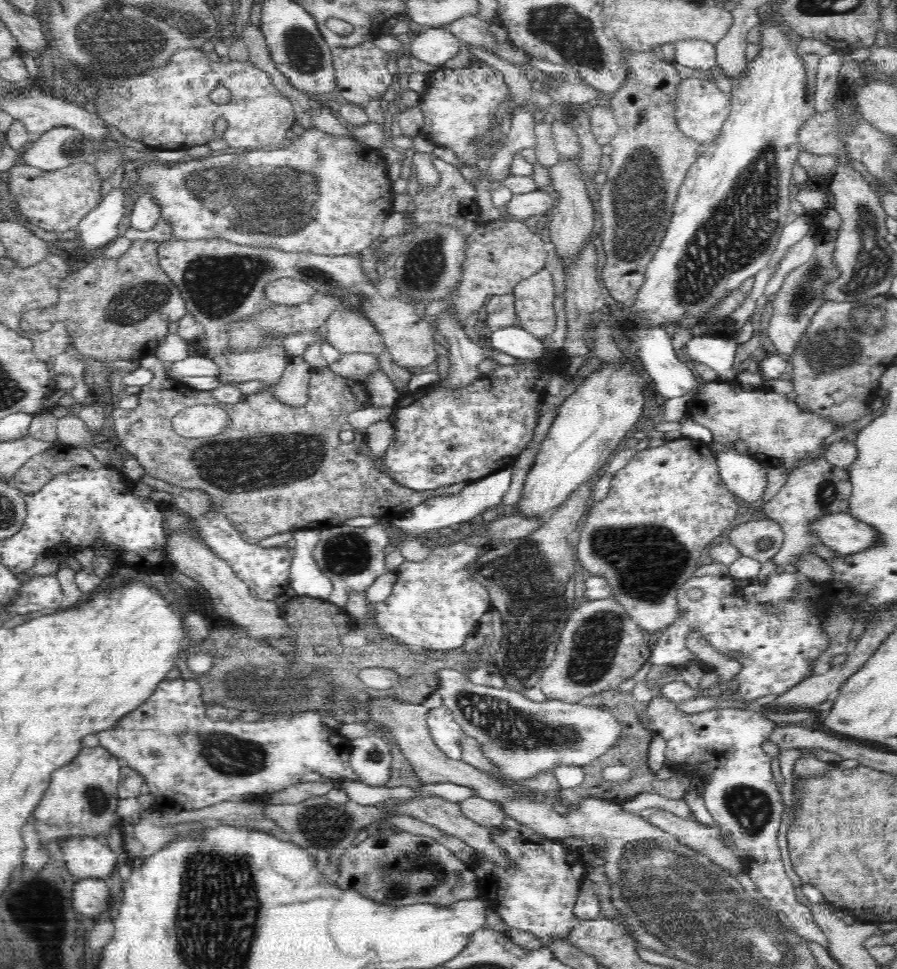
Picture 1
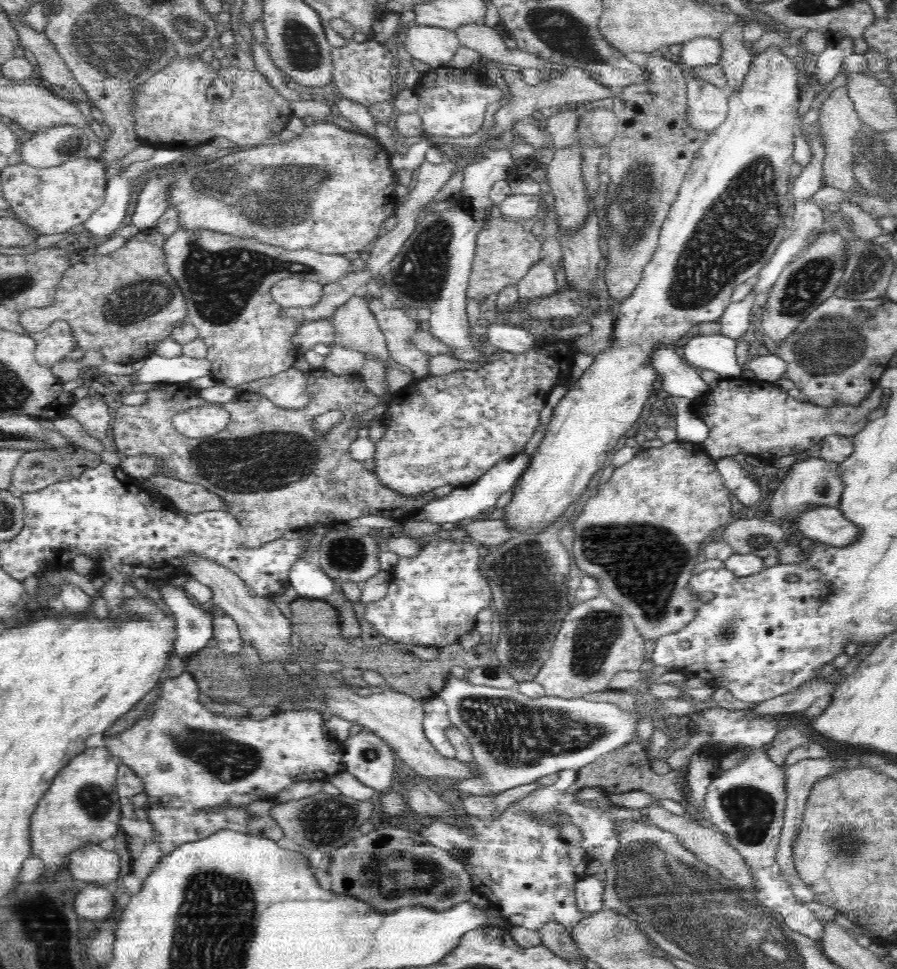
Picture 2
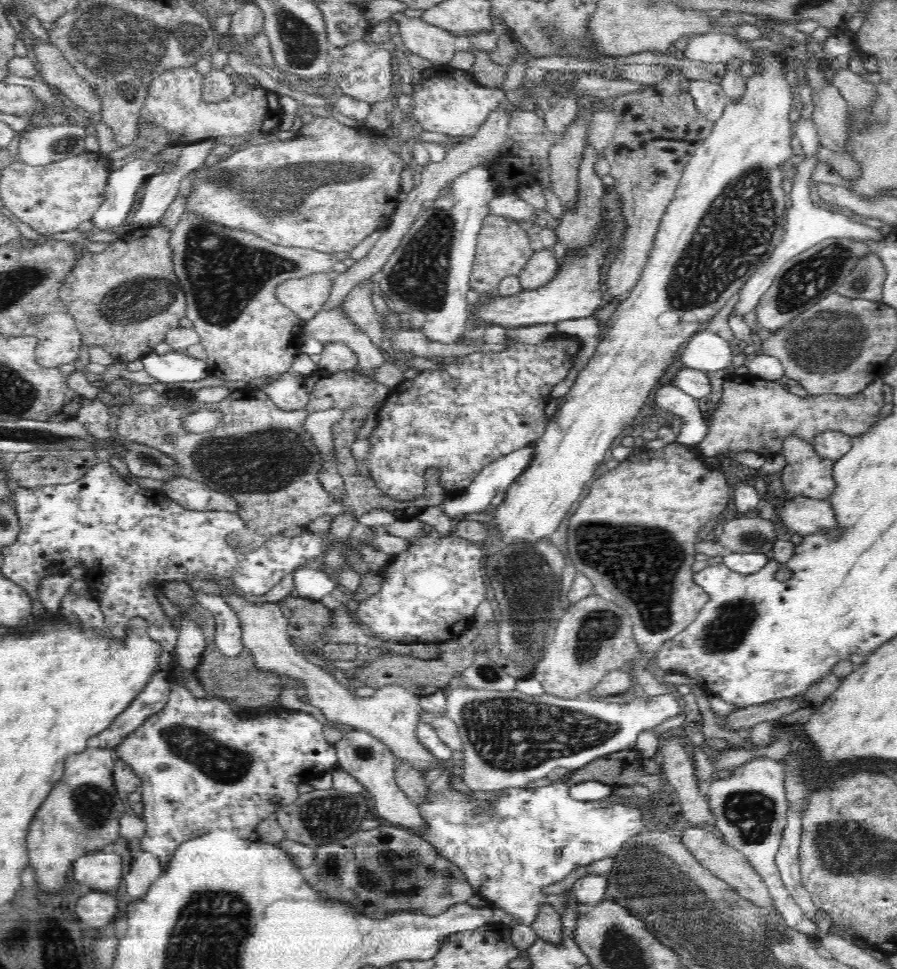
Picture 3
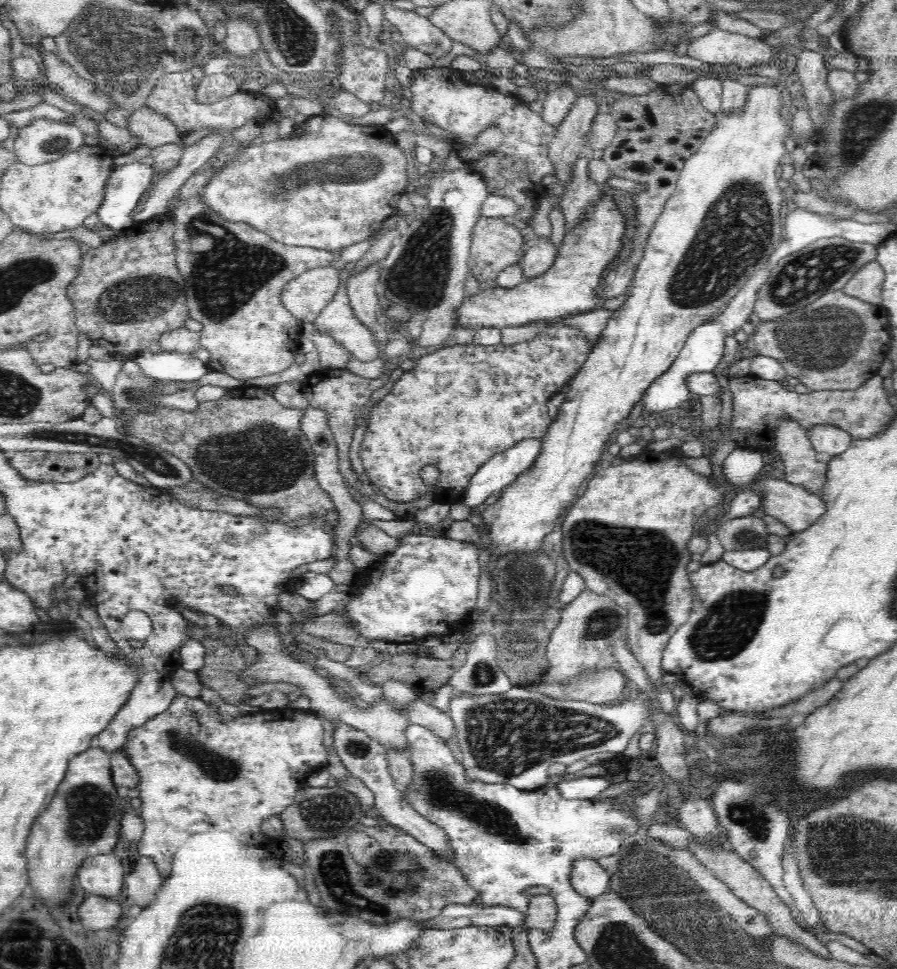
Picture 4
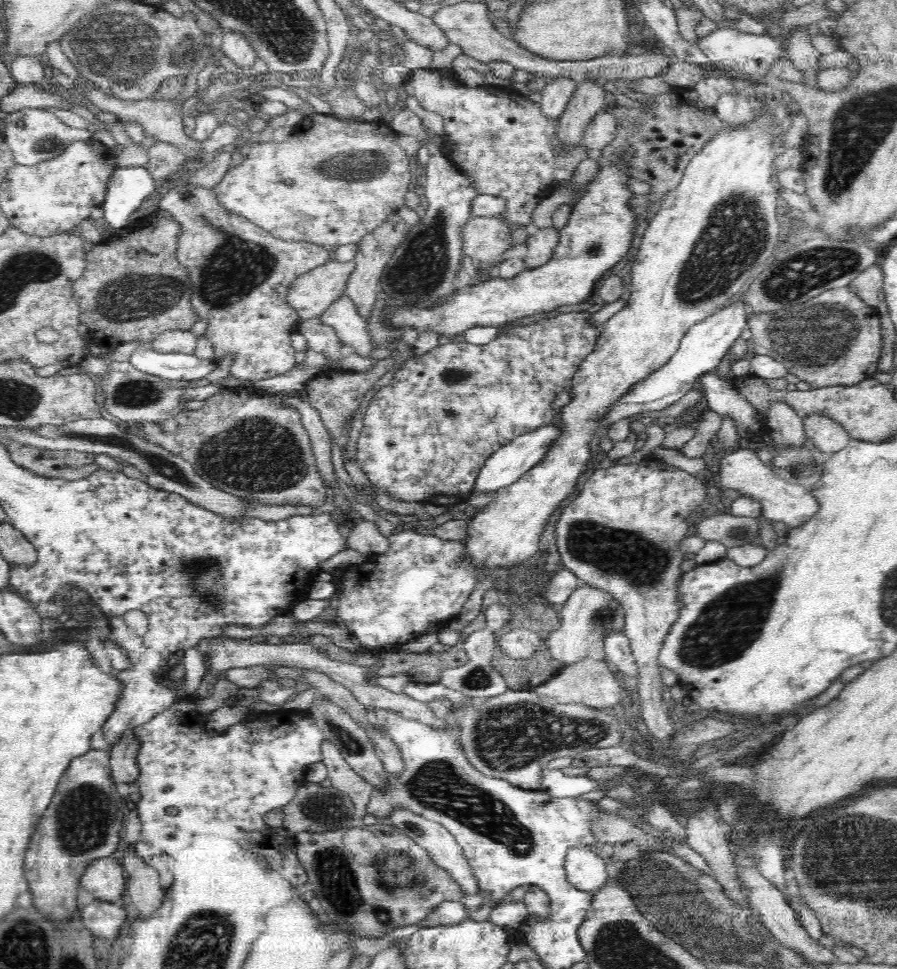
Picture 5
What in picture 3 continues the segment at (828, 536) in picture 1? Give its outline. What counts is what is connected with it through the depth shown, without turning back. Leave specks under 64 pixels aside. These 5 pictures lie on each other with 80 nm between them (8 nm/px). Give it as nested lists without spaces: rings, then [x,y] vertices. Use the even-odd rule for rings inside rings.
[[[794,496],[784,497],[781,504],[781,519],[792,532],[803,536],[825,534],[831,538],[836,538],[840,534],[840,527],[830,501]]]

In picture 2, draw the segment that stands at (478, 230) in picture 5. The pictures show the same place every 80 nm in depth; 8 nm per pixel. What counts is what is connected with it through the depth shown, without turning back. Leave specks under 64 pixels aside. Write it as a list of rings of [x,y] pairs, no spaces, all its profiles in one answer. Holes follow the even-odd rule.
[[[493,213],[488,217],[484,228],[476,236],[475,256],[468,280],[467,300],[481,302],[490,294],[502,292],[506,286],[517,286],[524,276],[542,260],[541,240],[532,233],[526,232],[517,220],[511,220]]]

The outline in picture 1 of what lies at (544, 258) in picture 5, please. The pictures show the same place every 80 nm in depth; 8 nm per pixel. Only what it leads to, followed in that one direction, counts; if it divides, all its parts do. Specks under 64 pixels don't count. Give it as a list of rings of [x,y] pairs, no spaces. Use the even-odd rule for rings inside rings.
[[[545,268],[519,282],[513,290],[519,326],[540,341],[556,330],[554,280]]]

